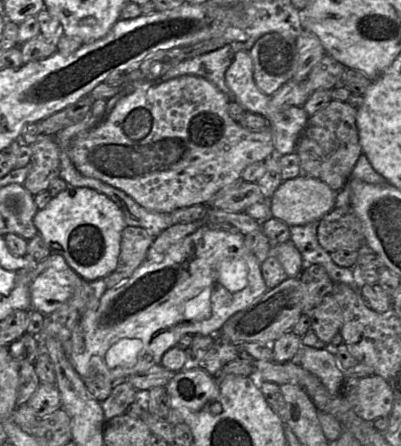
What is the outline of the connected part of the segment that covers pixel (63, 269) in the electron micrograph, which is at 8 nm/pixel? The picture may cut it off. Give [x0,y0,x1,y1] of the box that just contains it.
[30,254,81,315]

